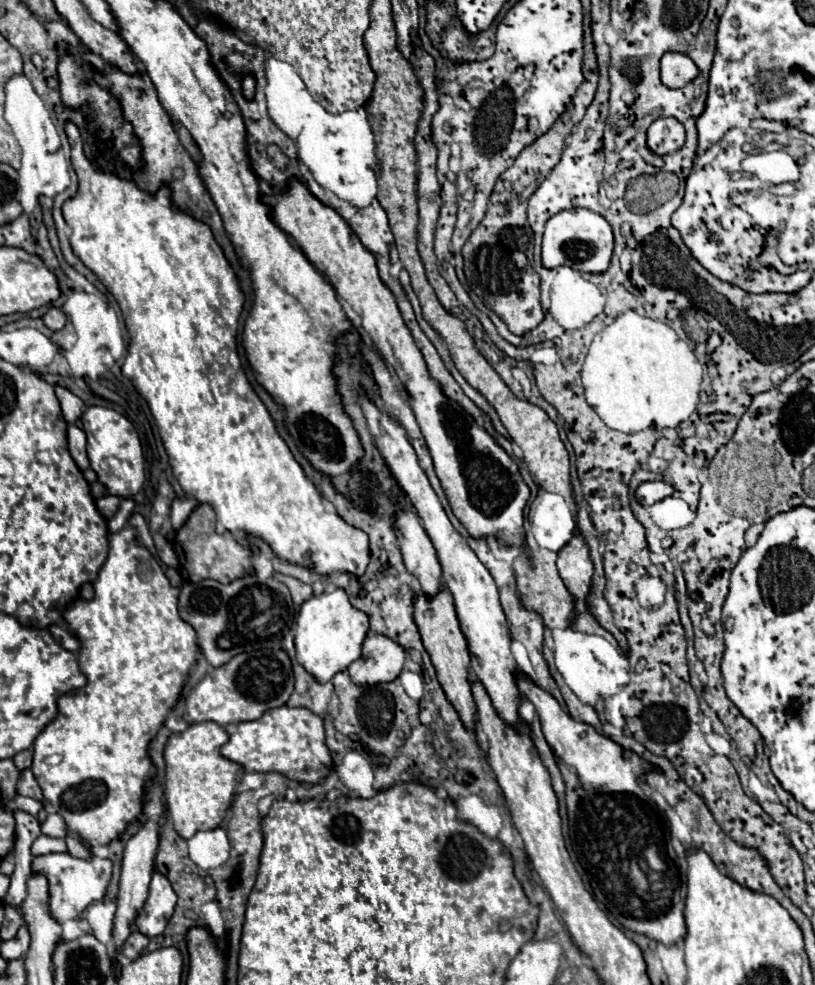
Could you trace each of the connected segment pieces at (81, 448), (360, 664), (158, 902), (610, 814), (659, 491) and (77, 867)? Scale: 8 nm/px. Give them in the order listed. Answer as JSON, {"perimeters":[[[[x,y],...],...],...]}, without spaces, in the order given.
{"perimeters":[[[[76,424],[68,426],[68,448],[70,448],[70,454],[76,460],[78,468],[86,470],[90,466],[88,456],[86,456],[86,436],[84,436],[84,430],[78,428]]],[[[370,632],[362,644],[360,660],[348,666],[348,674],[358,686],[392,682],[402,672],[404,658],[406,652],[400,644],[382,634]]],[[[160,872],[152,874],[148,902],[136,916],[136,926],[148,938],[154,938],[164,932],[176,906],[176,892],[172,890],[168,878]]],[[[518,676],[520,692],[534,704],[542,732],[546,742],[550,744],[556,760],[560,764],[560,772],[566,784],[566,806],[568,806],[568,820],[570,820],[570,840],[572,848],[582,864],[582,868],[590,874],[590,886],[598,902],[626,928],[638,934],[644,934],[664,946],[672,946],[686,936],[684,924],[684,900],[686,900],[686,882],[680,872],[670,872],[670,866],[664,858],[666,854],[666,836],[668,836],[668,822],[656,802],[644,794],[640,788],[642,776],[652,772],[652,764],[644,762],[638,754],[632,752],[632,760],[624,760],[624,748],[612,742],[608,736],[598,734],[590,724],[574,720],[568,712],[560,708],[560,704],[526,676]]],[[[654,480],[654,482],[644,482],[638,486],[636,490],[636,500],[642,504],[642,506],[650,506],[658,500],[664,500],[666,496],[672,496],[672,486],[666,484],[664,480]]],[[[68,852],[36,856],[32,860],[32,870],[46,874],[50,882],[50,910],[60,924],[70,918],[78,918],[86,910],[86,906],[90,906],[96,900],[102,900],[106,896],[106,888],[112,876],[110,860],[98,856],[92,856],[90,860],[82,860],[70,856]]]]}

